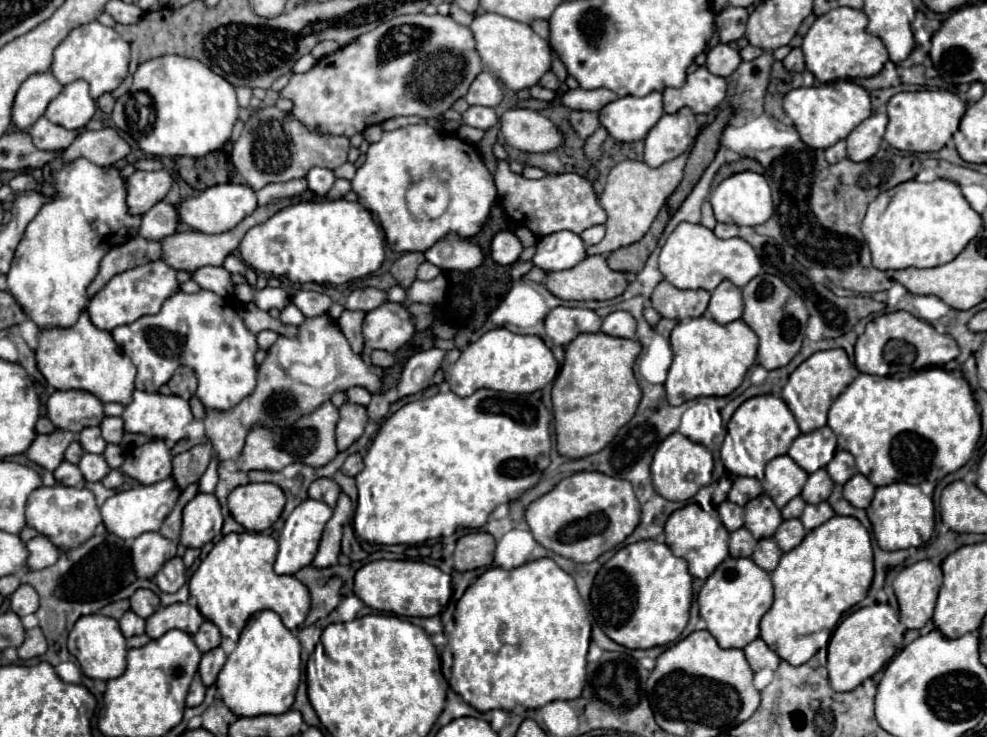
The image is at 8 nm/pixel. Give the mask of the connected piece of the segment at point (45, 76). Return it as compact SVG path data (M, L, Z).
M46 71L28 77L18 93L12 107L12 121L18 129L28 129L38 117L44 115L46 105L62 91L62 85L56 81L56 77Z

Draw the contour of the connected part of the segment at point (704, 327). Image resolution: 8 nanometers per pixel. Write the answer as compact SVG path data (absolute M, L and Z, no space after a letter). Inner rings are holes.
M696 317L680 321L672 329L670 345L674 351L674 359L668 369L664 389L670 405L682 405L690 399L704 395L716 395L716 397L730 395L742 383L746 371L752 367L756 359L758 337L740 319L732 321L730 325L718 325L714 319Z

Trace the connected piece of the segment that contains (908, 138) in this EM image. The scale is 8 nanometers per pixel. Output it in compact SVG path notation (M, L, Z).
M926 89L916 93L898 93L888 101L888 127L884 139L902 151L940 151L958 129L966 103L942 89Z

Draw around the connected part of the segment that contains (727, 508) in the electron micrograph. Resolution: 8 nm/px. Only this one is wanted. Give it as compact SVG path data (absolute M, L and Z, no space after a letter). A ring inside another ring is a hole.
M724 501L718 507L718 513L720 513L720 519L722 519L722 523L726 525L728 531L740 529L744 525L744 511L742 511L742 507L738 507L738 505L730 503L730 501Z

